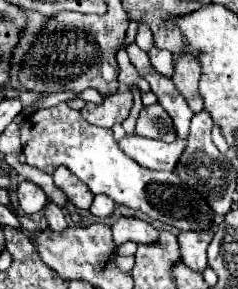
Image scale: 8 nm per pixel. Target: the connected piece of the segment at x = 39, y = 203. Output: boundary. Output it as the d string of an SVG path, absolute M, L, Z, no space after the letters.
M22 181L16 187L16 195L18 195L18 205L26 215L34 215L34 213L42 211L46 207L46 203L48 203L46 193L38 185L34 185L30 181Z

